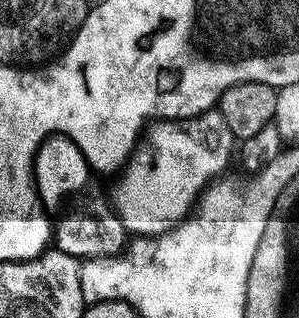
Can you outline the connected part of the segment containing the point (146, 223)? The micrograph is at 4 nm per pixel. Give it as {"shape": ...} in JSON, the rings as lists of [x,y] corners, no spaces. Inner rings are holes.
{"shape":[[[217,110],[189,116],[186,120],[155,119],[151,124],[154,125],[150,129],[147,127],[141,137],[142,145],[138,144],[125,161],[126,173],[119,178],[118,185],[112,191],[114,210],[121,226],[134,232],[130,234],[157,234],[171,227],[191,207],[199,192],[221,173],[218,171],[230,160],[230,147],[235,147],[236,144],[234,136],[228,130],[228,122],[224,122],[222,113]]]}

